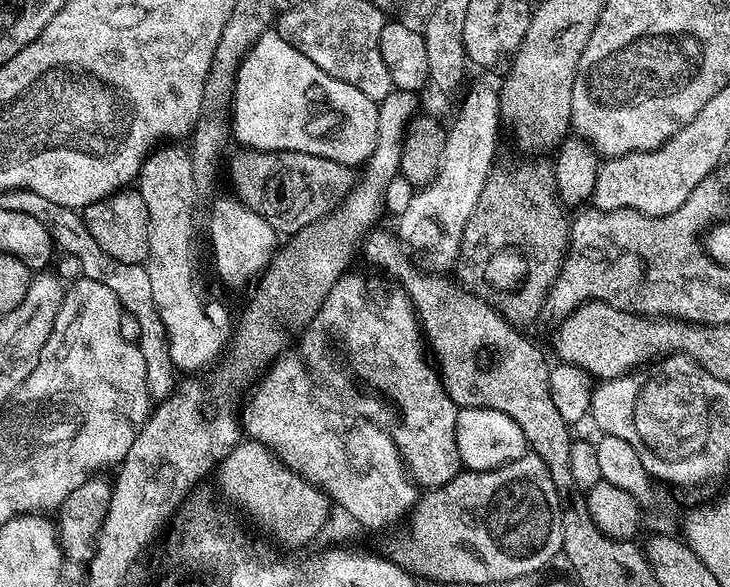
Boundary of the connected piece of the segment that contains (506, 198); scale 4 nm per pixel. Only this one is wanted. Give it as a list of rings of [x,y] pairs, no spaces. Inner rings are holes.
[[[551,163],[520,164],[509,172],[491,172],[486,186],[482,186],[478,206],[474,206],[470,222],[466,222],[466,230],[462,230],[460,258],[454,272],[460,275],[459,283],[464,291],[491,302],[513,326],[528,324],[539,312],[543,313],[548,289],[556,280],[568,250],[570,220],[564,217],[564,212],[565,205],[556,194],[556,173]]]

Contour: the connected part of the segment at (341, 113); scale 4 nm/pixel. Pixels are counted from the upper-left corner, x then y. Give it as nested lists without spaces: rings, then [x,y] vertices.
[[[269,30],[258,38],[257,42],[249,50],[237,72],[236,95],[232,111],[232,133],[235,141],[242,143],[245,149],[266,152],[301,152],[302,154],[314,154],[322,158],[330,158],[339,164],[349,166],[363,166],[367,159],[374,154],[374,144],[378,139],[378,108],[377,103],[372,101],[361,90],[356,89],[353,85],[339,81],[338,78],[331,77],[330,74],[324,73],[306,56],[300,53],[289,42],[284,41],[276,30]]]

